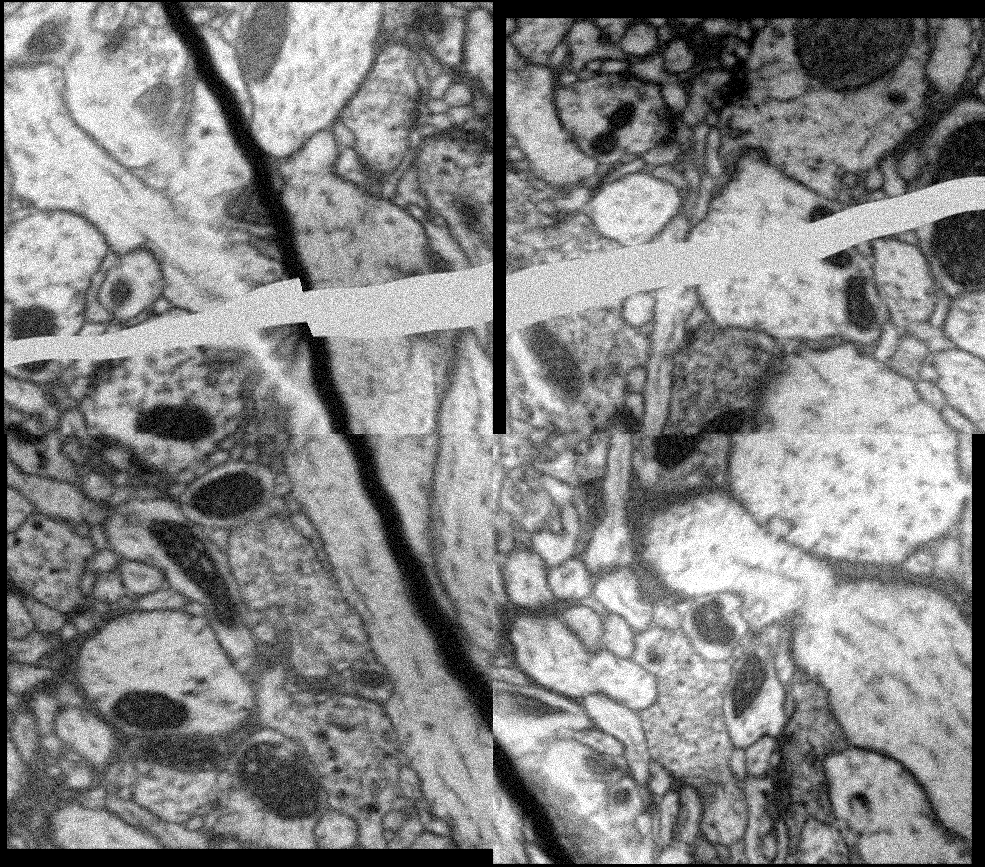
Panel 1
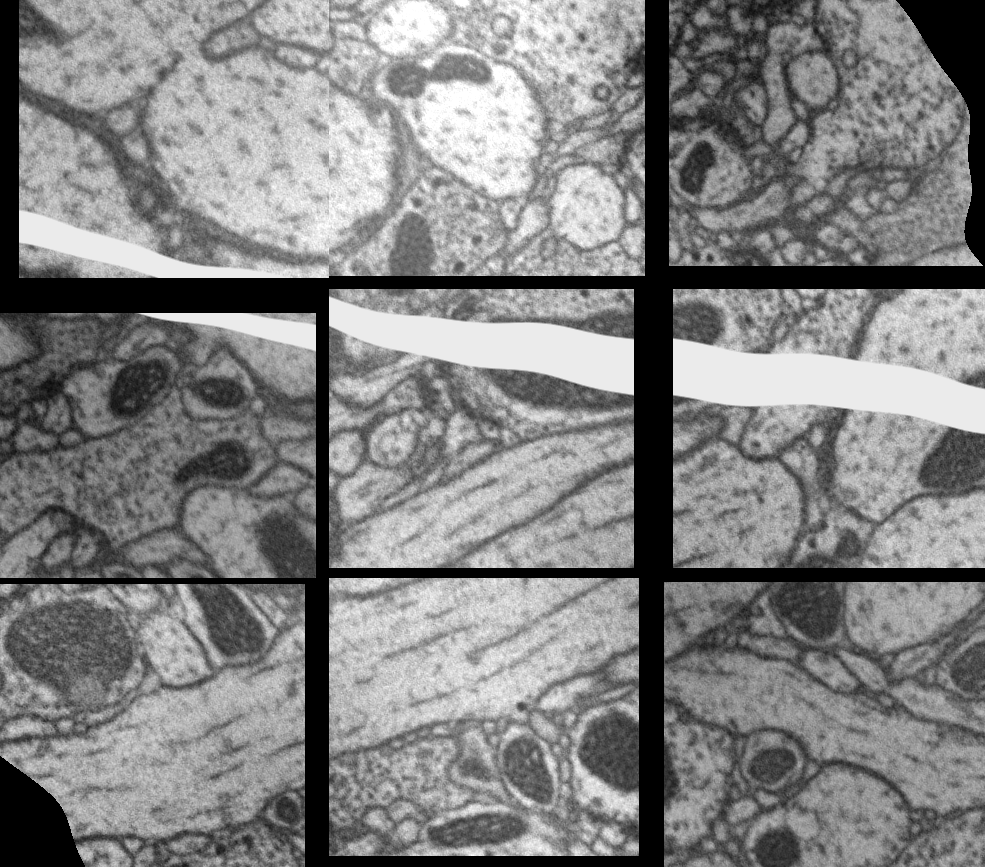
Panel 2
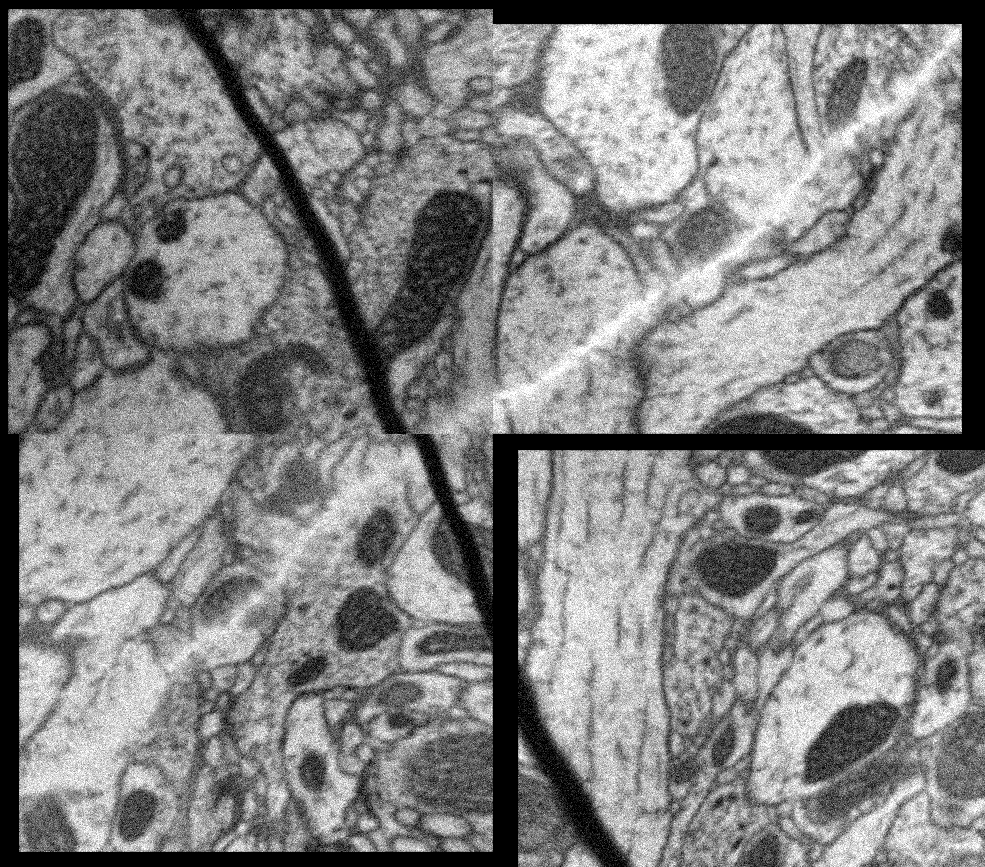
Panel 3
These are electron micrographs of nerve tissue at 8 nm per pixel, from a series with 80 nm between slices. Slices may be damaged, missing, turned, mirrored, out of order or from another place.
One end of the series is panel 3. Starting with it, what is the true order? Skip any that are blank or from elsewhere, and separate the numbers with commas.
3, 2, 1

